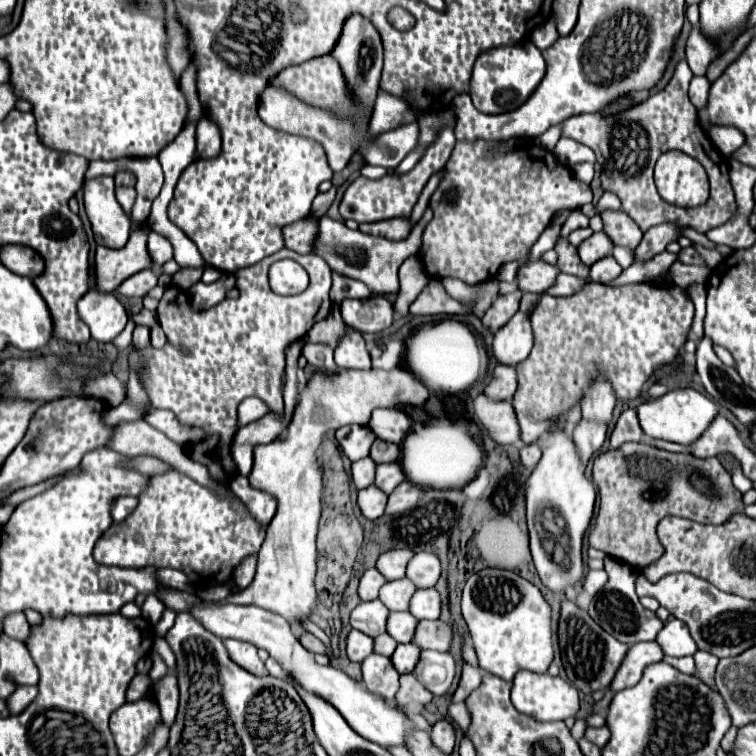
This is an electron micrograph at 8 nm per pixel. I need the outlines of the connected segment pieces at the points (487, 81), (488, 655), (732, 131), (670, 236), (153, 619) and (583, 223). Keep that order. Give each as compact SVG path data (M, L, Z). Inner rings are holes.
M520 42L516 46L504 46L504 48L490 48L482 52L474 63L470 82L472 102L476 110L484 114L502 114L516 110L536 90L536 86L544 78L544 72L546 72L544 58L532 42Z
M484 568L466 580L462 592L462 616L468 624L478 666L502 680L512 680L518 670L546 672L552 658L550 606L540 590L510 570Z
M712 126L708 130L710 140L714 146L728 158L732 152L736 152L744 144L744 134L738 128L728 128L728 126Z
M660 224L660 226L652 226L652 230L648 230L642 238L642 242L638 244L638 248L634 250L634 260L636 262L646 262L650 258L654 258L656 254L666 250L666 244L676 240L680 236L680 226L678 224Z
M148 596L142 604L142 612L150 624L156 624L160 620L160 614L164 612L164 604L156 596Z
M572 210L570 216L566 218L564 226L562 226L562 232L560 232L560 238L568 238L568 234L576 228L586 228L588 226L588 218L580 212L580 210Z

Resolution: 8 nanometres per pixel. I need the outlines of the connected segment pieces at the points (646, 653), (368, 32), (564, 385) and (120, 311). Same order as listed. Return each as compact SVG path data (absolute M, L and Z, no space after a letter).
M638 642L636 646L630 646L624 662L620 664L620 670L616 670L616 678L612 680L610 690L618 692L638 684L642 670L654 662L660 662L662 656L664 654L656 642Z
M352 16L342 30L342 36L336 48L330 52L336 62L340 62L340 70L344 70L344 78L348 78L348 90L352 90L352 98L360 102L364 108L374 108L374 100L378 94L378 82L382 72L382 40L372 22L362 16Z
M588 282L584 290L572 296L548 296L542 294L536 308L530 314L534 346L524 362L516 366L518 388L512 400L516 418L520 422L520 444L532 444L544 432L548 432L554 422L568 412L574 404L582 400L588 388L588 376L598 370L608 376L614 386L616 398L622 402L632 402L638 398L644 382L664 364L676 360L678 350L684 346L690 324L694 318L694 304L678 286L658 286L658 284L628 284L628 286L604 286L598 282Z
M90 290L78 302L78 314L88 324L90 334L98 342L114 340L126 326L128 316L124 306L114 294L102 294Z

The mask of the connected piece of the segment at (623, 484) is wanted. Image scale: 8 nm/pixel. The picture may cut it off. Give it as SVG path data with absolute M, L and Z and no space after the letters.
M628 442L616 450L608 450L596 456L592 472L598 486L600 508L590 530L588 544L638 570L656 562L664 554L664 548L656 536L656 526L664 516L680 516L700 524L722 524L732 514L736 514L738 508L742 508L742 494L732 486L732 478L718 458L702 460L694 458L692 454L672 454L642 442Z

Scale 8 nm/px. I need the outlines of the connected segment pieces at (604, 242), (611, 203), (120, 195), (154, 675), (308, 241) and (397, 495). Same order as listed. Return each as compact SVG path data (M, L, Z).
M596 232L578 246L578 256L586 266L592 266L596 260L608 256L612 248L614 244L610 242L610 238L604 232Z
M604 192L604 194L602 194L602 198L600 198L598 204L596 204L596 214L604 212L604 210L622 210L620 200L618 200L616 194L612 194L612 192Z
M116 186L116 198L118 198L120 206L130 214L130 208L136 198L136 190L132 186Z
M156 652L152 654L152 660L154 660L154 664L152 664L152 670L150 670L150 678L156 682L158 678L162 678L162 676L168 672L168 668L166 668L164 660L162 660Z
M312 216L302 218L300 222L294 222L294 226L284 226L284 246L300 254L312 254L314 234L316 220Z
M404 480L400 486L396 486L396 490L388 496L388 504L386 504L386 514L402 514L406 510L412 510L416 506L416 502L422 496L422 488L414 486L412 482Z

